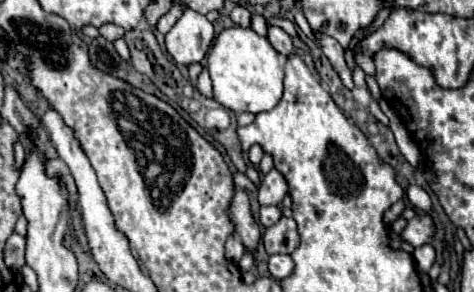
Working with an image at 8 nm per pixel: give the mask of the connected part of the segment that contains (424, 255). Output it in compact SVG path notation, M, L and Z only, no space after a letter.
M422 245L422 247L414 249L412 255L414 255L414 261L416 261L418 271L424 271L424 273L430 271L430 267L432 267L432 263L436 259L436 253L434 253L432 245Z

